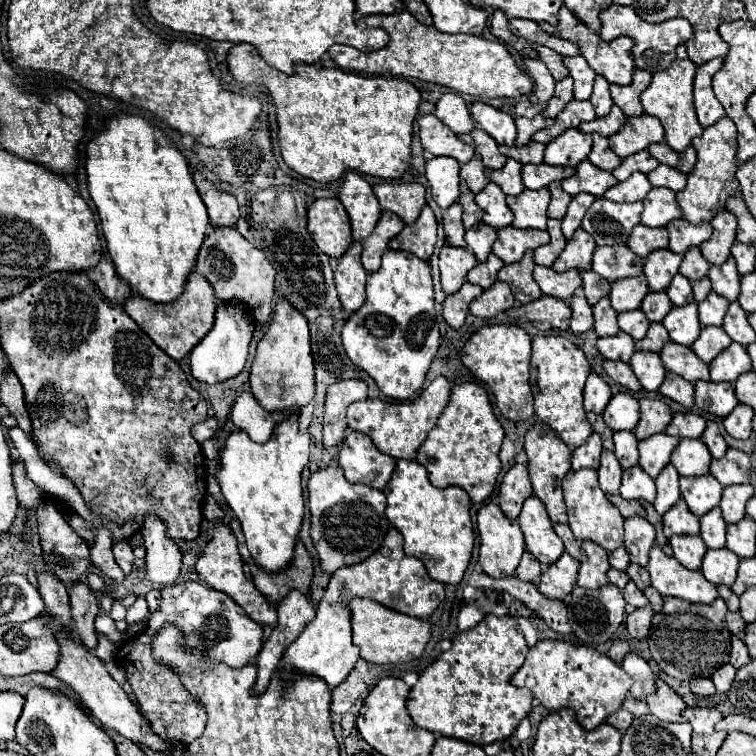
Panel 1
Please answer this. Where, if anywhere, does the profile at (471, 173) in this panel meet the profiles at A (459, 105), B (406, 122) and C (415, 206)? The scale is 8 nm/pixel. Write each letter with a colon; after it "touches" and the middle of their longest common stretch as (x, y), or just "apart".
A: apart
B: apart
C: apart

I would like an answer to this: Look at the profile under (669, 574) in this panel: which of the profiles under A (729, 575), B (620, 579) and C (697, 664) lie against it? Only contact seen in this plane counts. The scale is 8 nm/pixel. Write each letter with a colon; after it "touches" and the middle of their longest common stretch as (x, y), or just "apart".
A: touches (706, 578)
B: apart
C: touches (691, 601)

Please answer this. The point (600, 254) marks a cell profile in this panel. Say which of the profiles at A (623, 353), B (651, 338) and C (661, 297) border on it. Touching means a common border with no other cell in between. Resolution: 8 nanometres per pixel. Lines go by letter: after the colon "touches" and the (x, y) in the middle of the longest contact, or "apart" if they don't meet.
A: apart
B: apart
C: apart

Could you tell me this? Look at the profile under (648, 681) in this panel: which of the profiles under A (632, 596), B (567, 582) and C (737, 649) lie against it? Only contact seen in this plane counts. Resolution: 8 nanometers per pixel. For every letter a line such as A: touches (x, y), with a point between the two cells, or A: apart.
A: apart
B: apart
C: apart

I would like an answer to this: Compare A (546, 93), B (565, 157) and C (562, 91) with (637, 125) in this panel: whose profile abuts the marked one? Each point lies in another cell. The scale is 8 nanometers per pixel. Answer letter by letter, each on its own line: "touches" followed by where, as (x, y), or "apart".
A: apart
B: apart
C: apart

